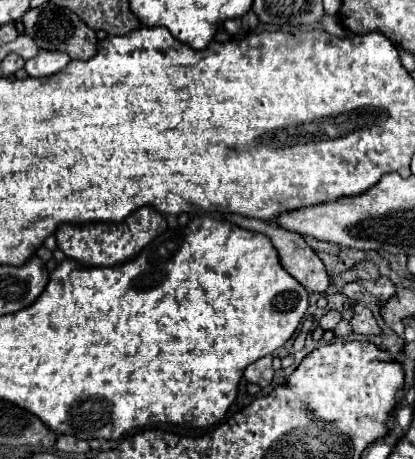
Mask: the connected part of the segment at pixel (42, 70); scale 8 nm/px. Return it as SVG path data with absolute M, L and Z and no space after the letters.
M40 50L34 58L26 60L24 70L26 70L28 76L32 76L32 78L46 78L46 76L52 76L52 74L60 72L68 62L70 62L70 58L68 58L64 52Z

